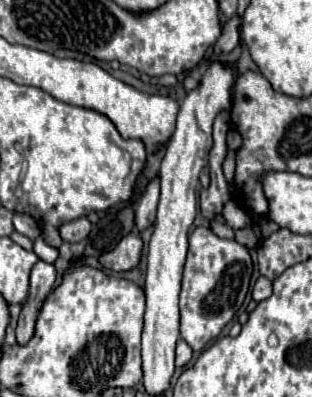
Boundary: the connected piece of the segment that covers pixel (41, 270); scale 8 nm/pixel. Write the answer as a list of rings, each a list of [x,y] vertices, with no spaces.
[[[37,262],[31,270],[31,284],[29,284],[29,296],[23,302],[23,310],[19,314],[19,322],[17,322],[17,344],[27,344],[33,338],[33,328],[37,324],[37,316],[39,310],[45,302],[45,298],[49,296],[49,292],[55,286],[55,278],[57,272],[53,268],[53,264],[45,264],[45,262]]]

